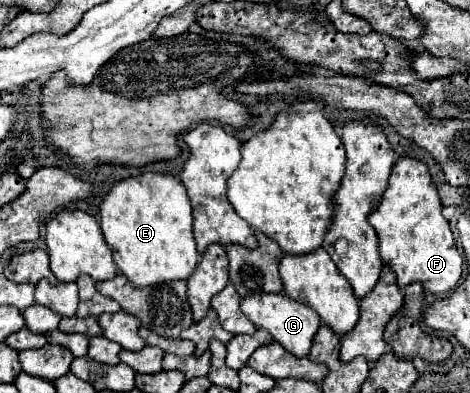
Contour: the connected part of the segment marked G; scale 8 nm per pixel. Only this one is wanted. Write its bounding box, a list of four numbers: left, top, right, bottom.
[241,294,321,358]

